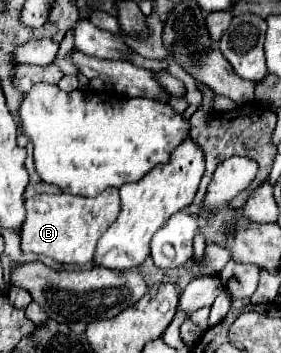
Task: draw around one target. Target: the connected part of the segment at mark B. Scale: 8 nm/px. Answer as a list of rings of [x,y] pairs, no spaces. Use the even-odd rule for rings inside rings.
[[[109,187],[97,197],[81,195],[35,195],[25,201],[27,219],[21,227],[21,247],[37,255],[53,257],[63,265],[85,265],[93,261],[97,241],[121,211],[119,189]]]

